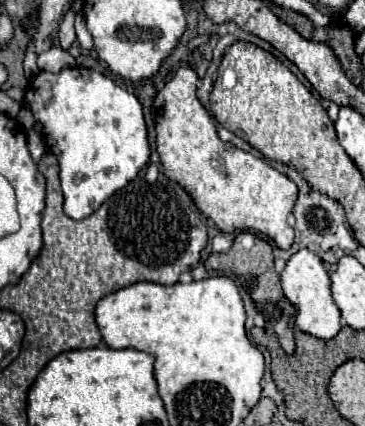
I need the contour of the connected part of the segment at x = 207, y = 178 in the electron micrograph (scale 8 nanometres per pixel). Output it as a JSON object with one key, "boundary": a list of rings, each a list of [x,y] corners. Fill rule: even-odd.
{"boundary":[[[182,67],[176,71],[174,79],[164,85],[162,91],[158,91],[154,99],[154,115],[156,115],[156,149],[164,165],[164,175],[172,181],[176,181],[180,187],[186,189],[186,193],[192,197],[196,207],[216,223],[216,227],[222,233],[234,233],[234,231],[256,231],[264,233],[280,249],[290,249],[294,243],[294,229],[288,225],[288,215],[292,213],[296,199],[298,199],[298,187],[294,181],[290,181],[284,173],[272,169],[262,159],[254,157],[252,153],[246,153],[232,143],[222,143],[216,131],[216,125],[204,105],[196,97],[196,83],[198,75],[194,69]]]}

